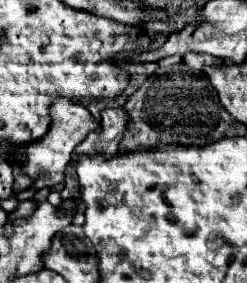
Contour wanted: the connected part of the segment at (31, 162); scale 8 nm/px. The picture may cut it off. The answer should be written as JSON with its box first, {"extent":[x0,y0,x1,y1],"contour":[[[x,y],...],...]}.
{"extent":[16,97,100,189],"contour":[[[66,97],[54,101],[54,105],[50,107],[50,115],[52,115],[52,125],[50,125],[48,133],[40,141],[36,141],[32,145],[24,145],[16,151],[22,171],[34,179],[32,189],[54,187],[58,183],[64,183],[64,171],[66,171],[66,165],[70,163],[70,155],[72,155],[74,147],[78,143],[82,143],[90,131],[100,129],[100,123],[90,115],[90,111],[84,105],[80,105],[72,99],[66,99]]]}

